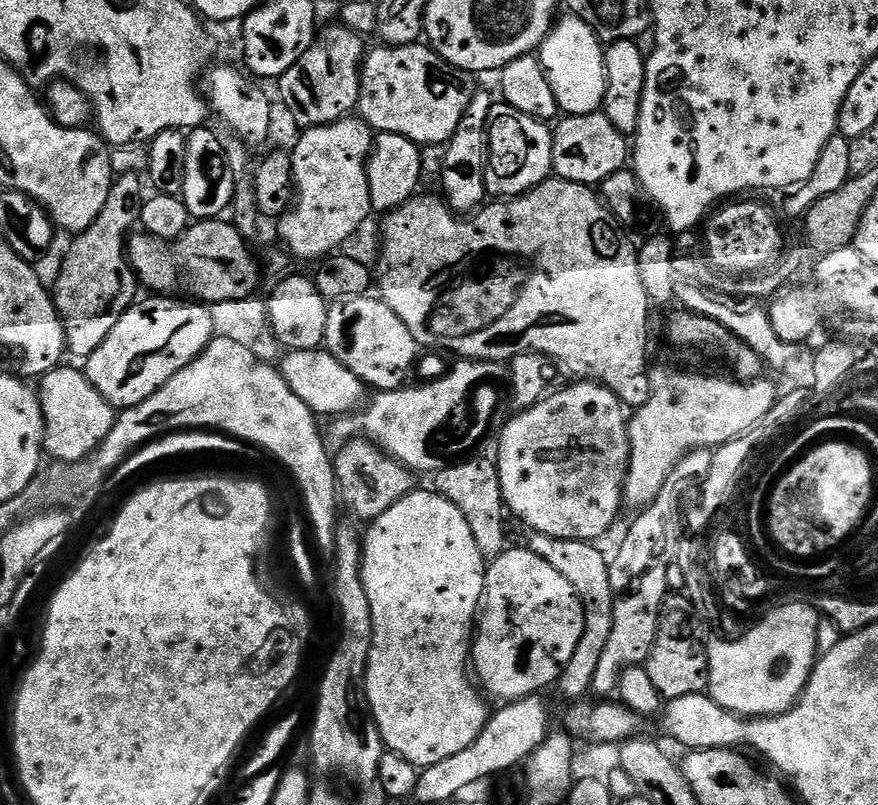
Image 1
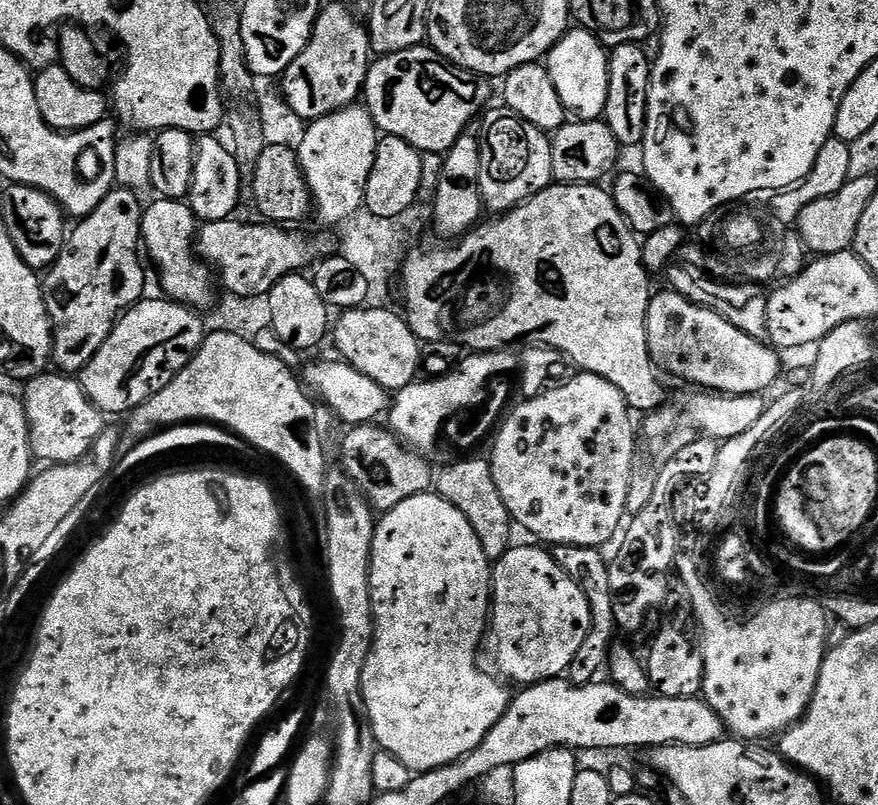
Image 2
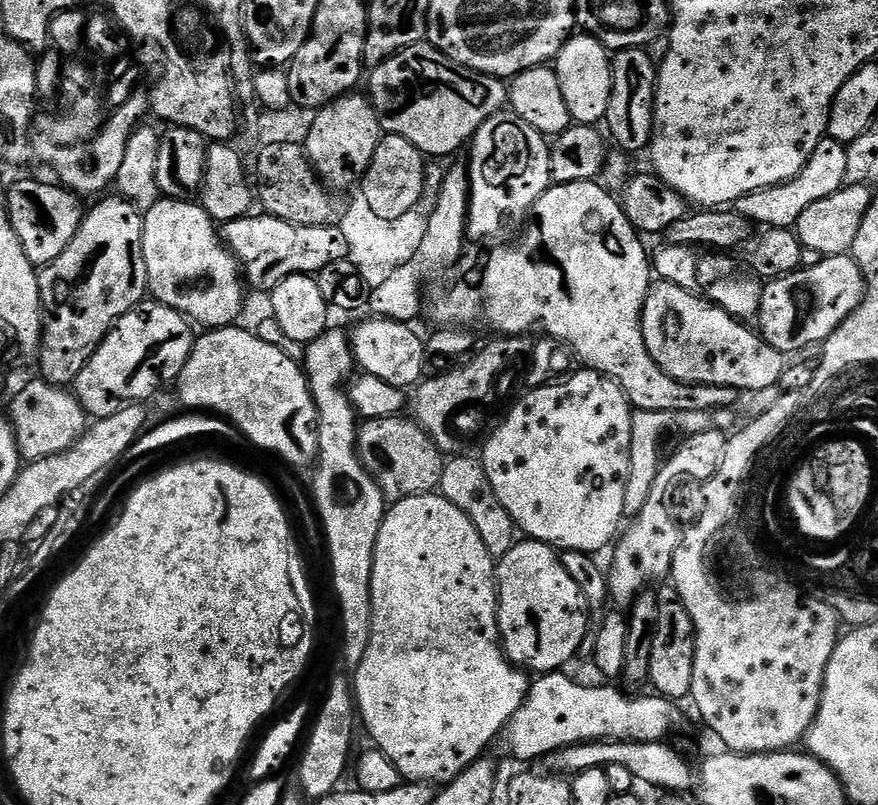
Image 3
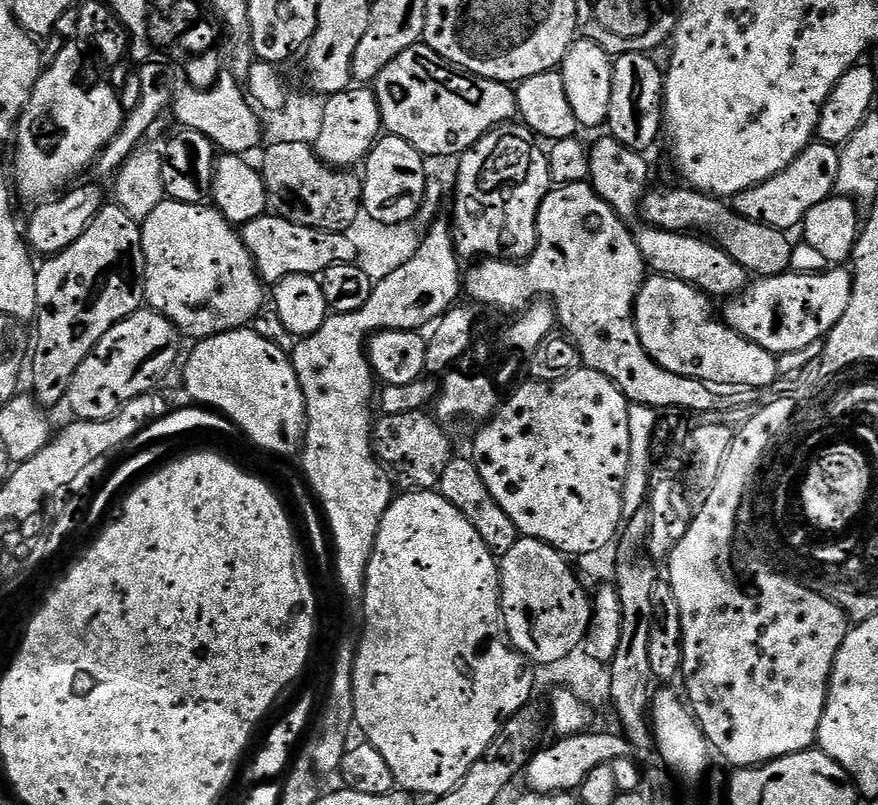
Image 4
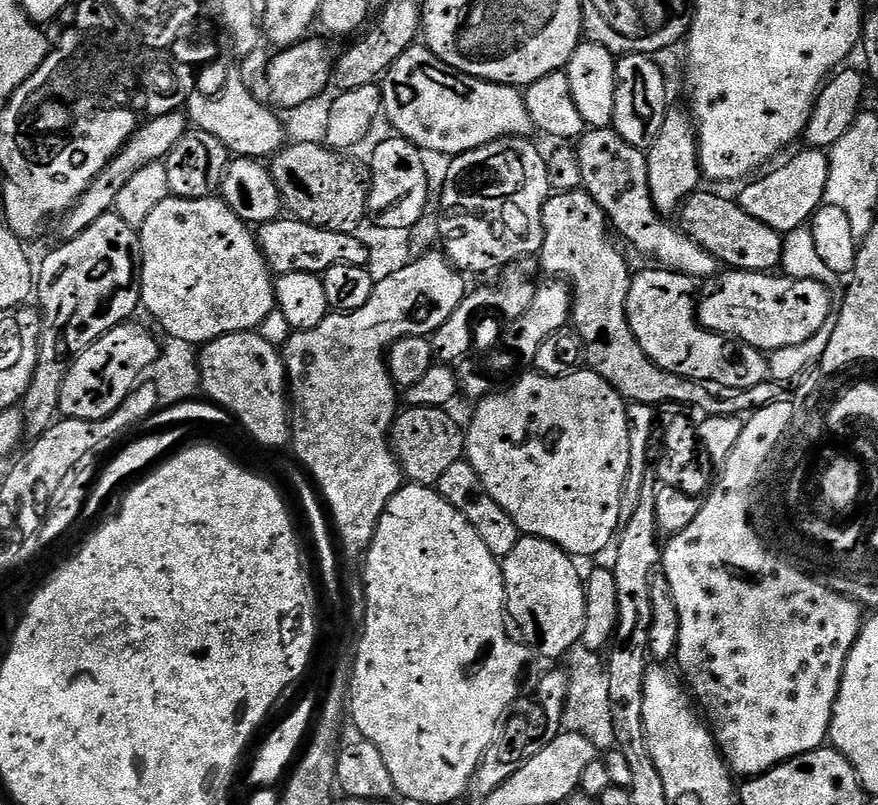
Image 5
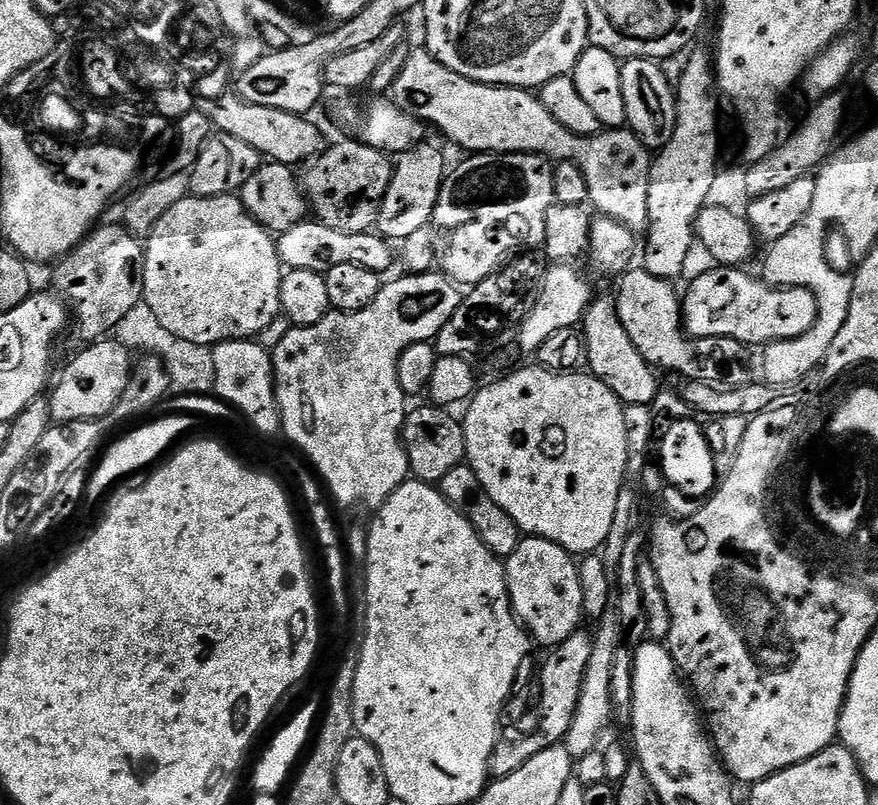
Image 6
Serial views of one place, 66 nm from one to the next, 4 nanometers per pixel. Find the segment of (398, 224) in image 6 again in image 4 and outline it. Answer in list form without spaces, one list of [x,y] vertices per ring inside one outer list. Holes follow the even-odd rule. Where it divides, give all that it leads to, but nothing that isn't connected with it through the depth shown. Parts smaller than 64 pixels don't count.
[[[381,135],[362,165],[362,208],[369,211],[375,221],[382,223],[406,224],[415,221],[416,212],[424,200],[424,191],[430,179],[430,173],[424,169],[424,164],[425,157],[420,155],[420,151],[409,140]]]

